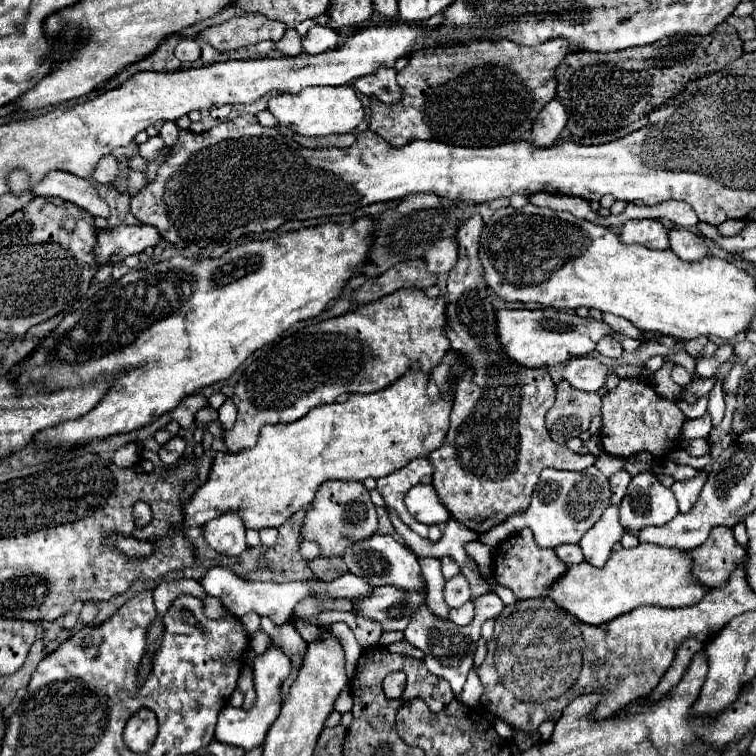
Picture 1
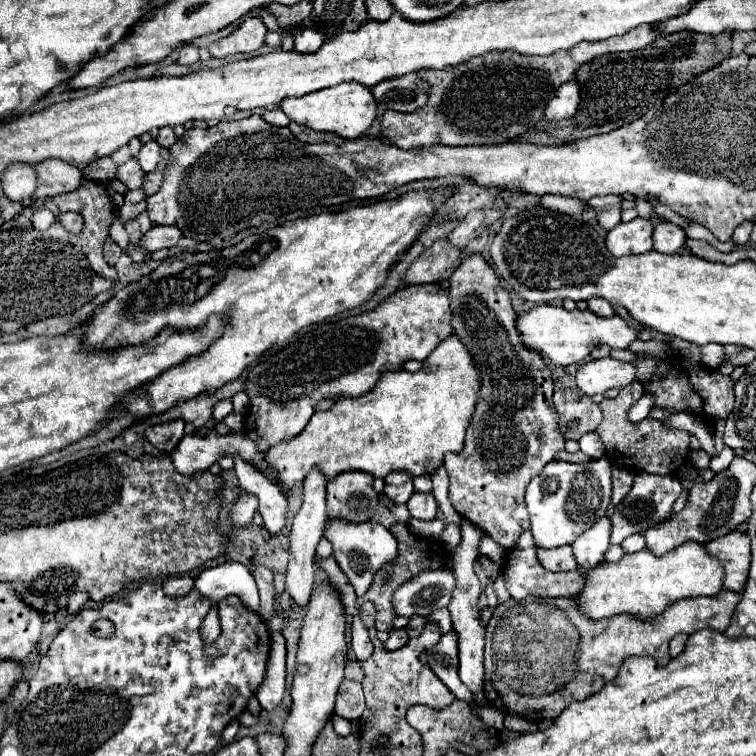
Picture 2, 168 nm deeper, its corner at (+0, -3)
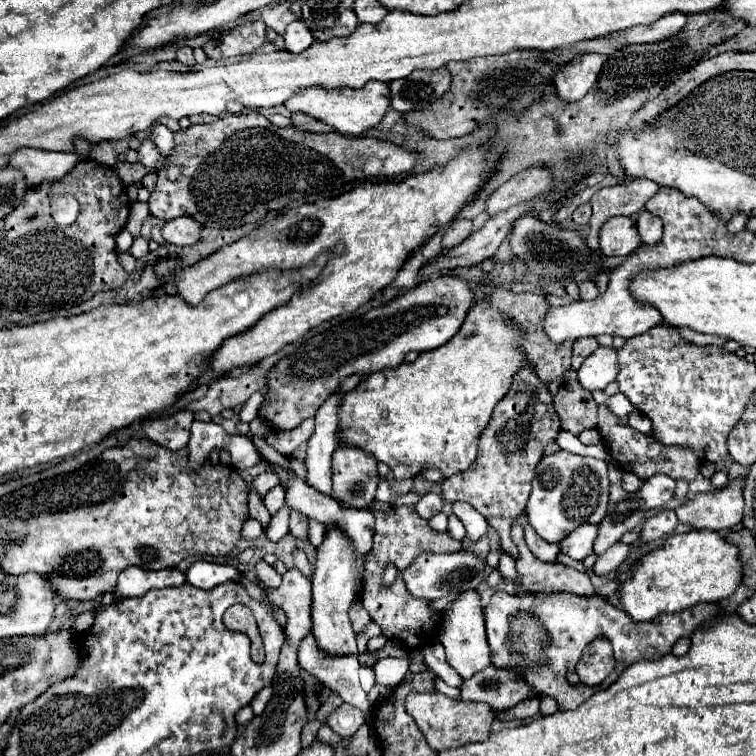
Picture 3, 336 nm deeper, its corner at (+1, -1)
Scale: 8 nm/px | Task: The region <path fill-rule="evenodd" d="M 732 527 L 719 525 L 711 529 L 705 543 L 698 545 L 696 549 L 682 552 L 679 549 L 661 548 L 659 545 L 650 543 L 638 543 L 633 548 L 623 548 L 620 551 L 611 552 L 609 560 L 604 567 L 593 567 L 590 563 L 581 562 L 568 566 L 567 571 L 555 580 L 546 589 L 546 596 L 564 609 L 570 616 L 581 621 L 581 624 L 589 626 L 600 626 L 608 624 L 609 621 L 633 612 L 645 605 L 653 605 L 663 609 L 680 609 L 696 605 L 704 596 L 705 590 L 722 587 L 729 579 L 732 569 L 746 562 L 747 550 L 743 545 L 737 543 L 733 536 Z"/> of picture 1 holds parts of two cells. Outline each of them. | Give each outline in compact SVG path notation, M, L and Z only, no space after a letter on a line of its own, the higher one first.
M713 527L705 543L688 551L690 576L706 590L725 585L732 569L747 561L747 550L737 543L731 529Z
M638 543L633 548L623 548L620 551L611 552L609 560L604 567L593 567L590 563L581 562L568 566L567 571L555 580L550 587L546 589L546 596L558 605L558 608L564 609L570 616L581 621L581 624L589 626L600 626L608 624L609 621L623 615L633 612L645 605L653 605L663 609L680 609L696 605L701 601L706 590L705 587L696 583L690 576L690 557L688 551L682 552L679 549L661 548L659 545L650 543Z

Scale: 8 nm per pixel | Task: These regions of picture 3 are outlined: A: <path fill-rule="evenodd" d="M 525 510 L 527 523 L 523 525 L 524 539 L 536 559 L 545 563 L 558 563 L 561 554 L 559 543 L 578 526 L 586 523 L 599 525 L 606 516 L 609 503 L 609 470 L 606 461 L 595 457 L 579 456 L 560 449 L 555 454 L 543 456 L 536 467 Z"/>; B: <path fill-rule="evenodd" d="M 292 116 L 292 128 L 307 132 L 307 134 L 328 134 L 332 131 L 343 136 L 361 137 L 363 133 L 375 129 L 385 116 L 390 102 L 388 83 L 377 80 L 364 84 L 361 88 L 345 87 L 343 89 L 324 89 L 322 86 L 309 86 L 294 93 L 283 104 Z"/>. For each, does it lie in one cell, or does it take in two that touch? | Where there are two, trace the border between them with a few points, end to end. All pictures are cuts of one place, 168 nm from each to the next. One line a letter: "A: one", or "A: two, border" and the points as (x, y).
A: two, border (527, 522), (543, 539), (548, 542), (558, 543)
B: two, border (293, 113), (299, 111), (310, 115), (327, 123), (333, 130)

